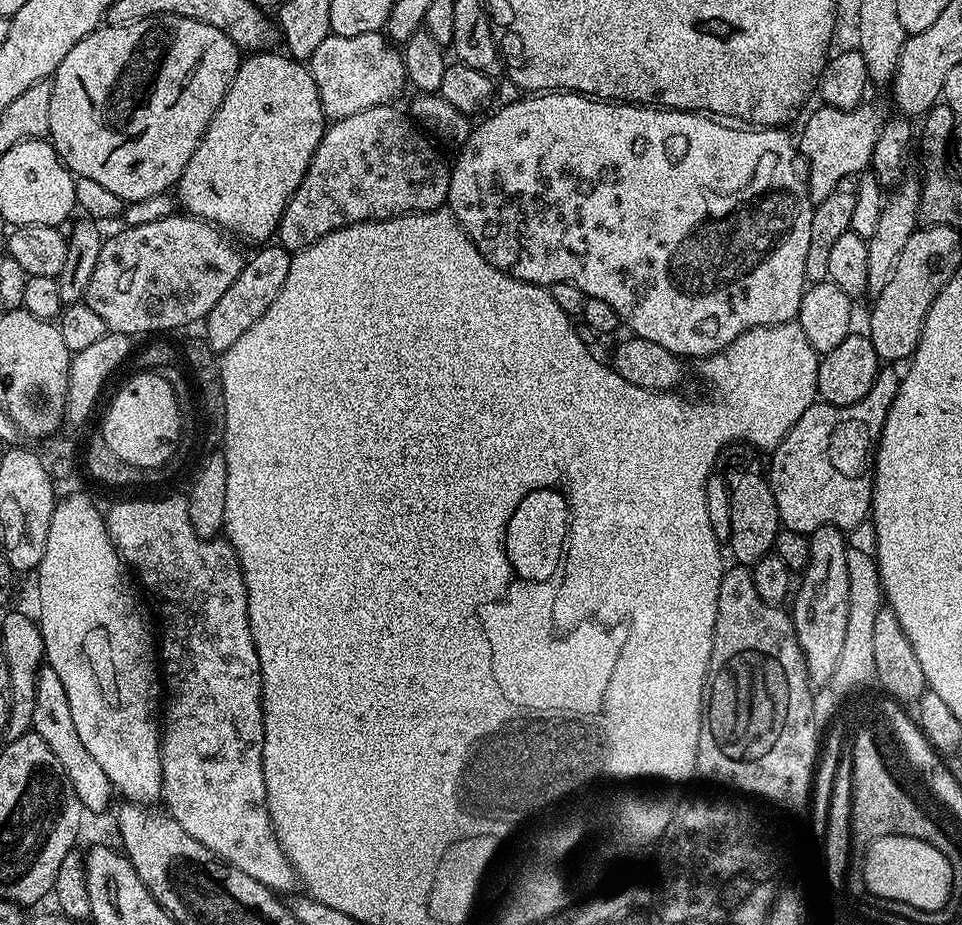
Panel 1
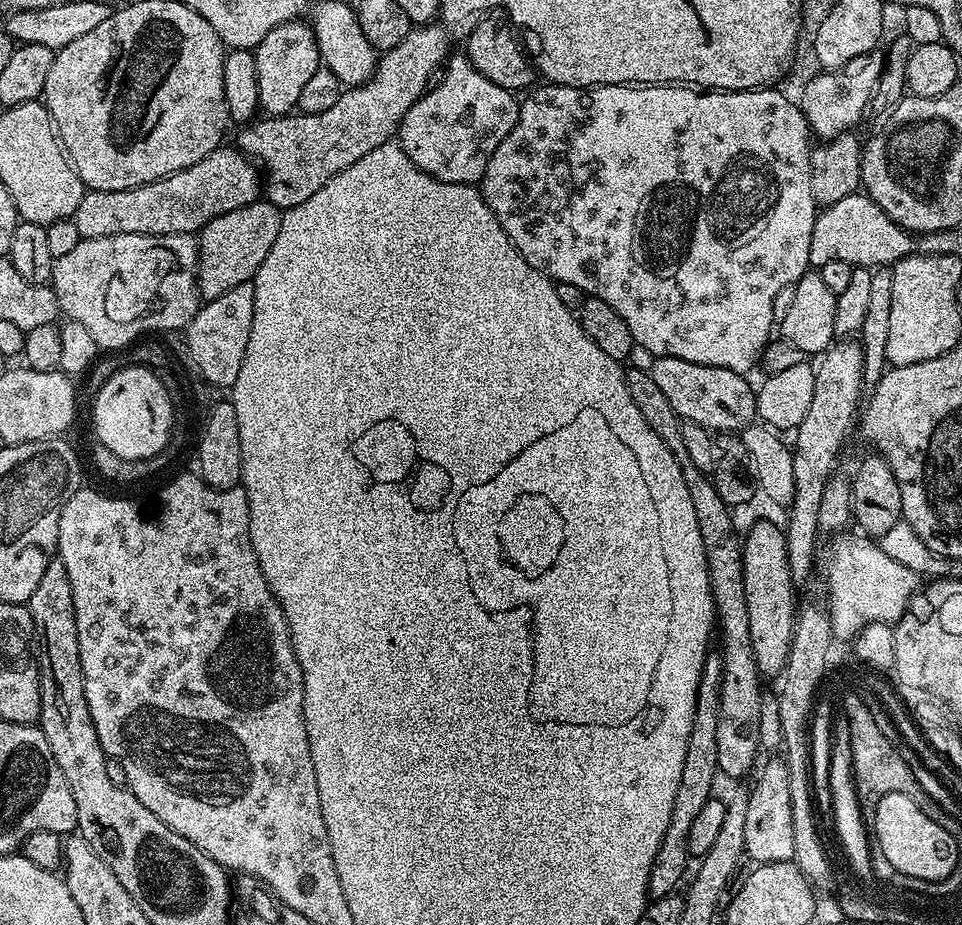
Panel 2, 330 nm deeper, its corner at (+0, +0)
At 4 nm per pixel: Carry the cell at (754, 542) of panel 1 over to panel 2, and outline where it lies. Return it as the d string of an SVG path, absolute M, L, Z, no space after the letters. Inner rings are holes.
M760 520L742 540L746 609L749 615L750 642L761 677L779 677L788 662L792 633L796 629L798 592L792 587L790 562L787 561L785 529Z

